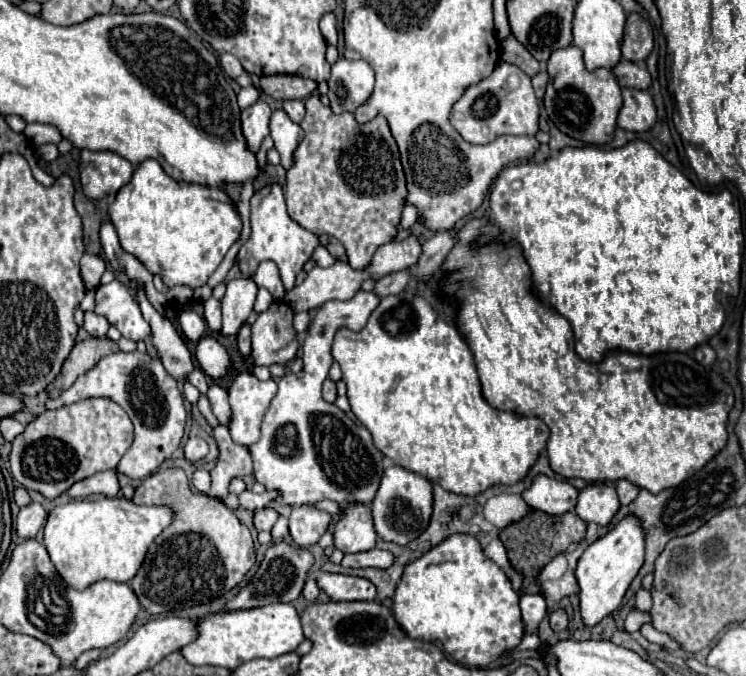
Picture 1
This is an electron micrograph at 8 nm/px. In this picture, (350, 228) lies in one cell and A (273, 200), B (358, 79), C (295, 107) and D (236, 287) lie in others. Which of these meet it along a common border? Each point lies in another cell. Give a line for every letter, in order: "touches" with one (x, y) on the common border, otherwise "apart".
A: touches (294, 219)
B: touches (339, 113)
C: touches (305, 112)
D: apart

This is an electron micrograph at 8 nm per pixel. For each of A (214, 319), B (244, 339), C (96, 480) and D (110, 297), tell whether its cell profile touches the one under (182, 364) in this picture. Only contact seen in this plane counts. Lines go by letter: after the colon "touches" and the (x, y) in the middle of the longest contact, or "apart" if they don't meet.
A: apart
B: apart
C: apart
D: touches (142, 314)

